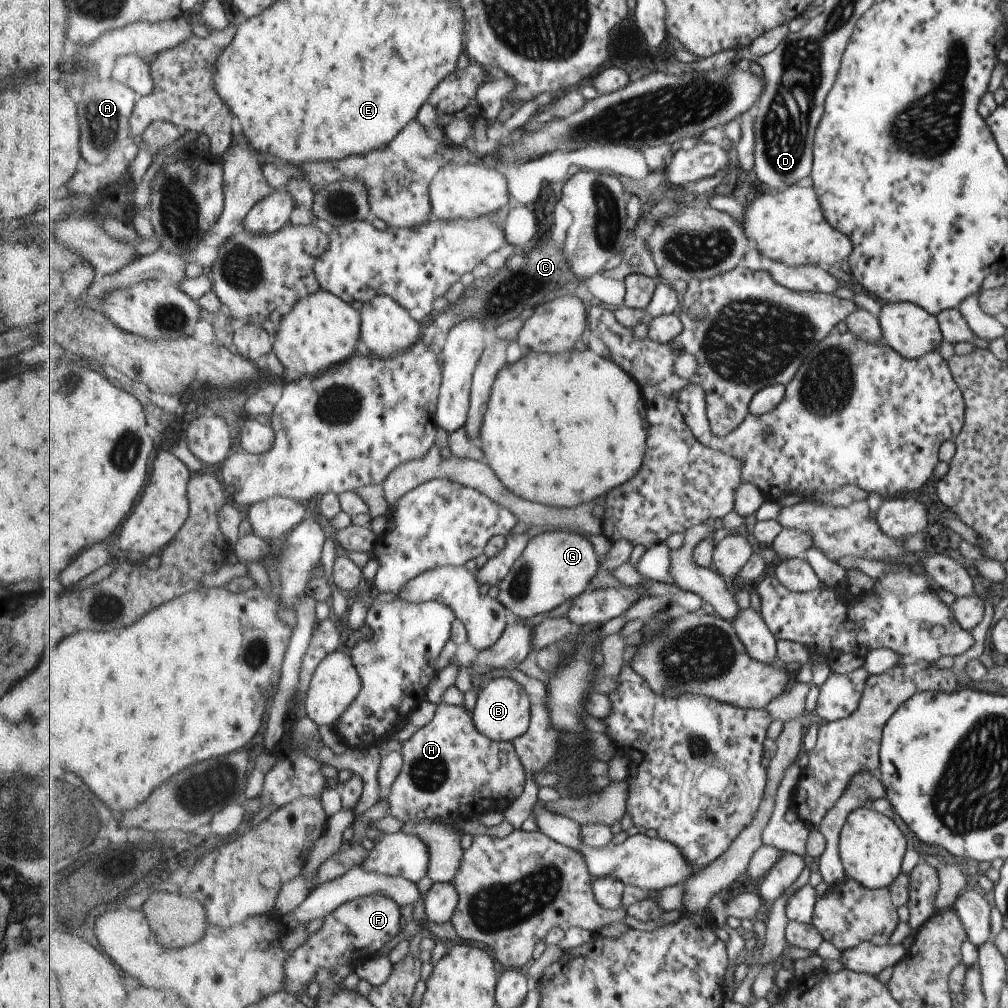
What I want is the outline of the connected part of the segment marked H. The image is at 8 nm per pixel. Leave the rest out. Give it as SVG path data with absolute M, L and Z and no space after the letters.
M441 702L434 717L403 743L404 765L388 793L391 816L403 824L425 819L478 818L486 810L507 808L517 800L526 787L526 769L516 746L498 743L485 736L474 725L472 713L464 705Z

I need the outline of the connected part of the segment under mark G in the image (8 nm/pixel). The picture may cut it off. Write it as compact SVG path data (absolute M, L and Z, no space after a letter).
M565 529L545 531L530 538L525 550L501 581L497 598L517 618L547 614L589 589L601 565L594 544L585 534Z

